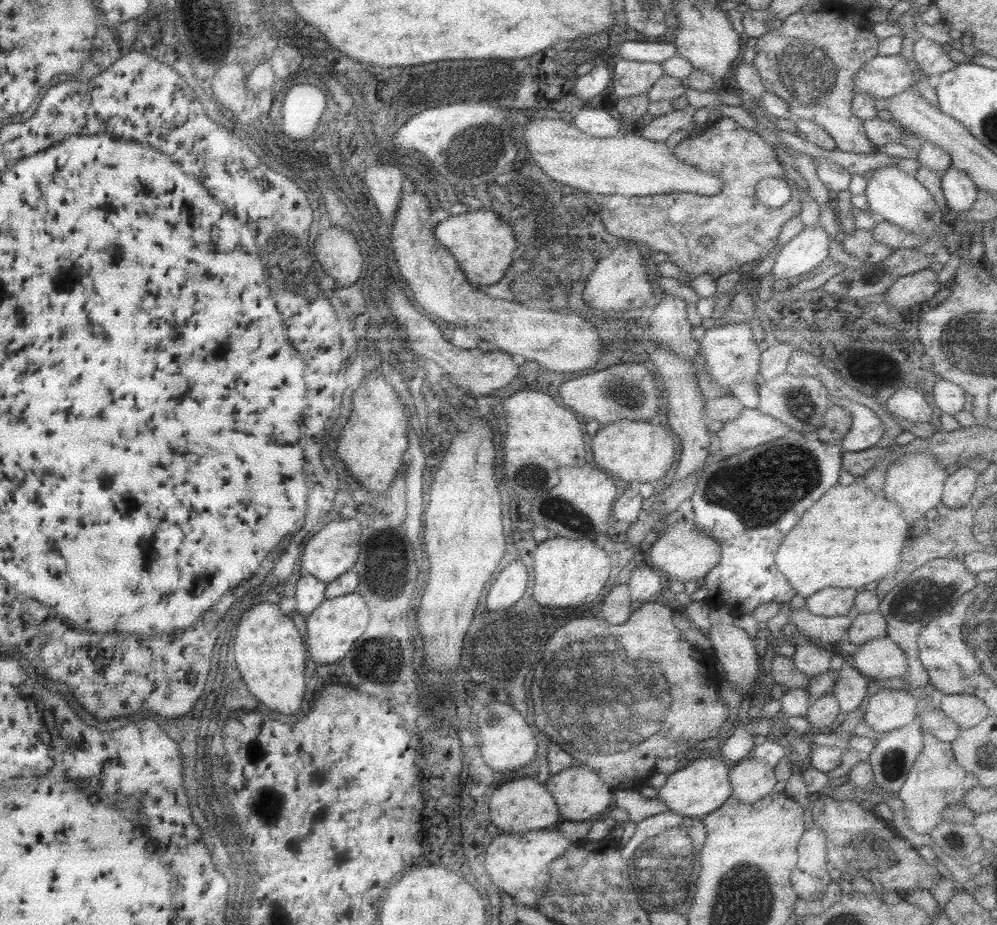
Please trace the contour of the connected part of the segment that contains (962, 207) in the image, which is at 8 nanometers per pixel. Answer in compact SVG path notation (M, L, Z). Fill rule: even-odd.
M951 166L940 176L940 189L947 208L959 214L972 208L978 191L965 172Z

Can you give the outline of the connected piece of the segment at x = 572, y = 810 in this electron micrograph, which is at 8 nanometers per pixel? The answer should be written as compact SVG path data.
M576 764L550 775L543 785L553 797L559 816L571 822L584 821L604 813L613 793L591 769Z

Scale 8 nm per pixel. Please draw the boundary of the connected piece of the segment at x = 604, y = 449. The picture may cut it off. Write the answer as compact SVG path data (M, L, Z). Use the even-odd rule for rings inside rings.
M619 420L599 427L587 440L595 467L609 477L623 482L653 482L659 480L675 462L677 441L663 427L647 421Z

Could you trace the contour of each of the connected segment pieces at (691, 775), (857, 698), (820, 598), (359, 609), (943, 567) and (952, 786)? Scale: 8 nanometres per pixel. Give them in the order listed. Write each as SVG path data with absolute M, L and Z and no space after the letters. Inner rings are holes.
M695 756L688 766L667 774L655 797L665 804L669 812L687 818L703 817L730 795L728 770L729 767L719 757Z
M847 662L839 670L834 671L831 695L837 701L838 710L846 714L862 706L867 697L869 684L870 680L859 674Z
M822 588L804 598L803 608L815 616L846 616L856 594L855 589Z
M357 594L323 599L305 620L305 636L307 636L305 648L309 652L309 658L319 666L337 662L351 648L355 639L361 636L367 626L367 620L369 620L367 605L363 598Z
M935 558L917 567L905 580L894 580L890 589L883 595L878 604L878 613L886 620L886 637L893 644L898 645L906 657L906 669L900 676L909 690L924 686L928 676L918 660L917 635L920 628L925 626L929 619L945 614L955 601L965 592L976 585L976 580L959 559Z
M920 727L922 747L912 762L910 771L898 781L899 790L895 796L903 802L903 814L917 835L929 835L933 827L941 821L940 812L953 803L959 803L963 795L977 786L976 778L965 772L954 761L952 748L946 742L937 740L930 732Z

